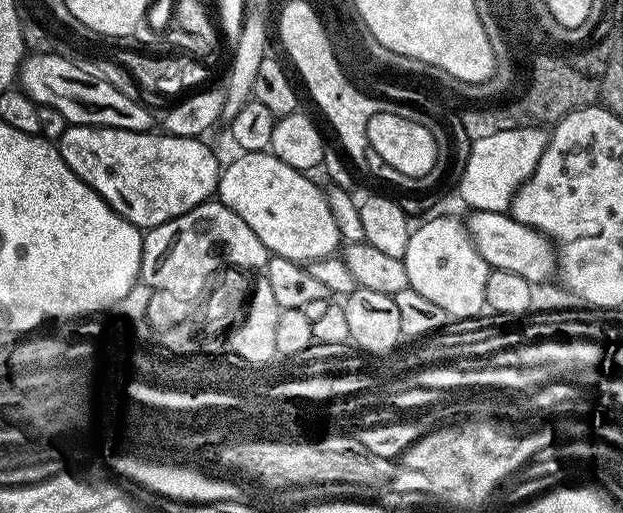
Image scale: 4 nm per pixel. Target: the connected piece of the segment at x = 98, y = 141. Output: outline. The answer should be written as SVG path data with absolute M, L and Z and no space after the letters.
M68 125L59 140L61 159L75 174L107 200L115 212L120 213L130 225L140 231L157 227L161 223L169 223L177 219L177 215L185 215L185 211L193 211L202 201L212 200L219 188L221 161L206 145L206 140L197 137L175 137L166 131L125 131L100 125Z

